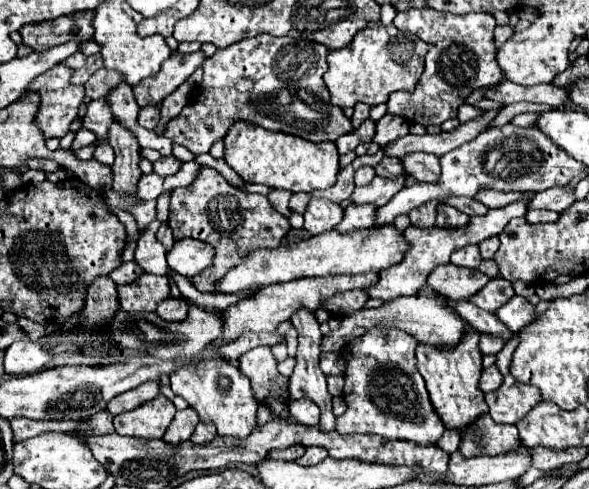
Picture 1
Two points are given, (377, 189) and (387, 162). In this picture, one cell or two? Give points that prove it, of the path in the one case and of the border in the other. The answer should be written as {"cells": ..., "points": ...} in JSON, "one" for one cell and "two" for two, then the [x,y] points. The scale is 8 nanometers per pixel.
{"cells":"two","points":[[377,175],[381,176],[382,178],[392,179],[401,177],[401,175],[403,175],[405,171]]}

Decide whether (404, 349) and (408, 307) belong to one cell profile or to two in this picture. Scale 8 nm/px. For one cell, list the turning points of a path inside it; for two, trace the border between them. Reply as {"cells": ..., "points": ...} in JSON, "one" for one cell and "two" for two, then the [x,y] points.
{"cells":"two","points":[[340,353],[346,344],[353,342],[356,338],[361,338],[366,332],[377,327],[402,330],[402,332],[412,336],[416,340],[417,345]]}

